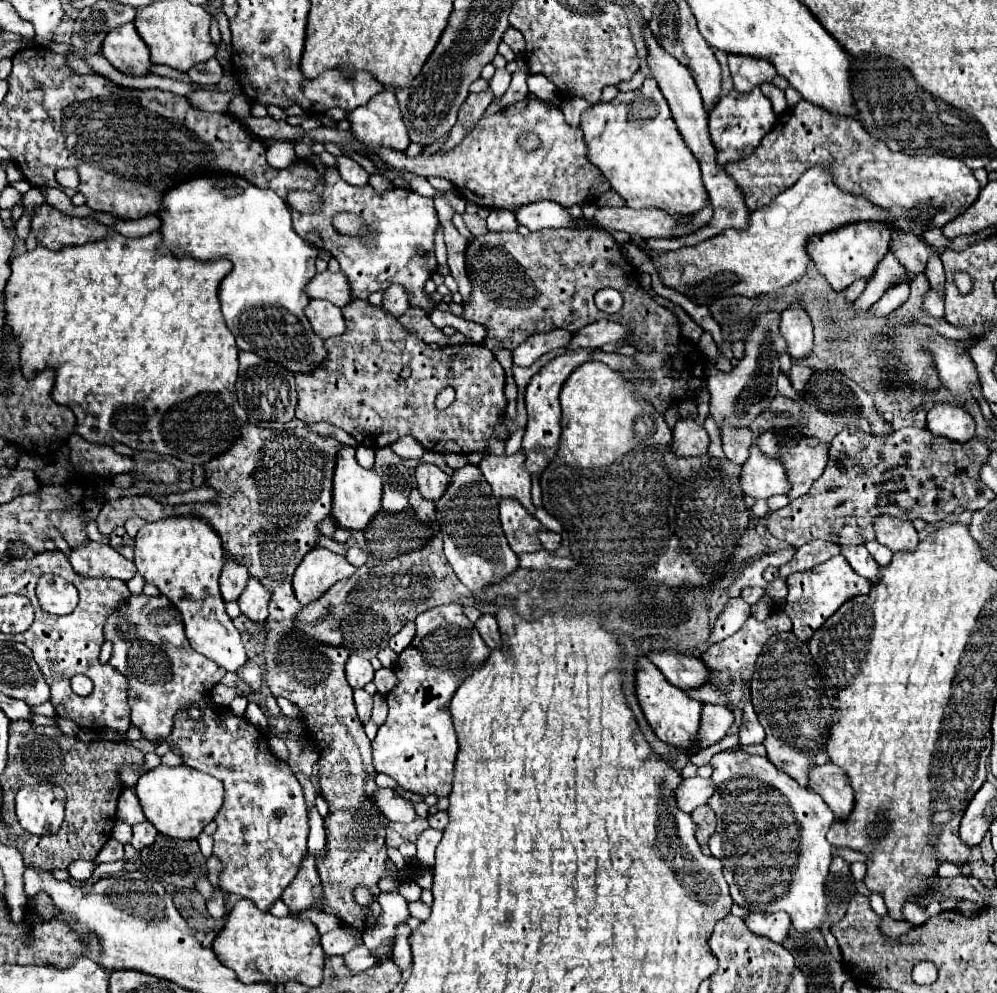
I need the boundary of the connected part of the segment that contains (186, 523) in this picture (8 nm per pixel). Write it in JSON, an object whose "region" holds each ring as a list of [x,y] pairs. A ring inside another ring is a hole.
{"region":[[[177,514],[147,522],[135,536],[137,572],[153,582],[181,612],[185,634],[193,650],[201,652],[227,672],[235,672],[247,662],[247,654],[237,628],[225,612],[219,592],[219,574],[225,564],[221,536],[213,526],[195,514]]]}

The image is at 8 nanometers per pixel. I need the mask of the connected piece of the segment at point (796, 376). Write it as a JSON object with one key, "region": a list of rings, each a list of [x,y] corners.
{"region":[[[793,364],[793,366],[791,366],[789,380],[791,380],[791,386],[793,386],[797,392],[803,390],[803,386],[805,386],[807,380],[809,380],[809,376],[811,376],[811,368],[807,368],[807,366],[803,366],[803,364]]]}

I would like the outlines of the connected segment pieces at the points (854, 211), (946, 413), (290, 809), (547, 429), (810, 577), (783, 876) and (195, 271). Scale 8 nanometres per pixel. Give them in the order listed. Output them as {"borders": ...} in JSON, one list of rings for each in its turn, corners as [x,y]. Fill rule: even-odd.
{"borders":[[[[823,164],[807,168],[807,172],[769,206],[751,212],[749,226],[745,230],[727,228],[725,232],[695,246],[681,246],[669,252],[651,252],[641,238],[633,238],[631,242],[651,258],[665,286],[675,288],[695,304],[709,304],[729,294],[745,294],[749,298],[771,294],[783,286],[799,282],[811,262],[807,252],[811,238],[863,220],[881,220],[889,226],[891,252],[907,268],[909,276],[925,272],[927,258],[933,250],[925,244],[923,236],[895,228],[891,214],[871,204],[865,196],[843,192],[833,182],[829,166]]],[[[949,402],[935,404],[927,412],[927,428],[953,442],[967,442],[975,436],[975,420],[963,408],[951,406]]],[[[203,698],[197,704],[203,710],[203,718],[191,720],[187,716],[187,708],[181,708],[175,716],[169,740],[177,744],[175,752],[183,756],[185,766],[207,772],[219,778],[225,786],[223,806],[215,816],[217,832],[213,834],[215,840],[213,856],[217,856],[223,864],[223,870],[219,874],[221,890],[249,898],[255,902],[259,910],[267,912],[281,898],[283,890],[293,882],[307,856],[309,824],[307,824],[307,804],[303,800],[303,790],[295,774],[291,772],[289,764],[273,756],[267,744],[267,736],[261,730],[257,730],[245,718],[237,718],[227,708],[209,702],[209,698]]],[[[577,348],[577,350],[567,350],[565,354],[553,358],[549,364],[545,364],[529,382],[527,392],[525,392],[525,402],[527,402],[527,428],[525,428],[525,436],[523,436],[523,444],[521,448],[527,454],[527,470],[529,474],[537,474],[541,472],[547,462],[553,458],[553,454],[557,452],[557,442],[559,442],[559,420],[561,420],[561,408],[559,408],[559,392],[563,388],[563,382],[569,378],[569,374],[581,366],[583,362],[591,360],[593,350],[591,348]]],[[[839,554],[839,556],[829,558],[823,564],[813,566],[811,570],[791,574],[787,578],[787,588],[789,588],[789,594],[785,598],[787,604],[783,610],[793,622],[793,634],[797,634],[797,638],[807,642],[823,626],[823,622],[839,610],[839,606],[843,602],[847,602],[849,598],[853,598],[857,594],[867,594],[871,588],[871,582],[867,578],[861,578],[849,566],[849,562]]],[[[725,750],[715,754],[711,764],[717,790],[709,806],[717,814],[717,834],[709,840],[709,848],[723,862],[733,902],[749,912],[783,910],[801,934],[819,930],[829,922],[825,880],[833,846],[825,834],[833,826],[835,814],[819,794],[797,786],[767,758]]],[[[109,230],[107,238],[101,238],[97,242],[87,242],[79,246],[65,246],[61,250],[49,250],[45,246],[37,246],[33,250],[27,250],[25,254],[13,258],[13,270],[11,278],[5,286],[5,306],[7,306],[7,320],[21,338],[21,368],[27,378],[33,378],[35,372],[43,370],[45,366],[53,366],[59,372],[59,380],[55,380],[53,388],[53,400],[57,404],[65,404],[75,412],[77,418],[77,434],[83,436],[87,442],[105,444],[109,446],[109,440],[121,442],[131,446],[133,450],[151,450],[159,454],[171,454],[191,464],[207,464],[213,458],[225,454],[239,438],[241,428],[249,422],[249,416],[239,406],[235,398],[235,380],[239,370],[237,360],[237,344],[235,336],[229,332],[219,304],[219,284],[221,280],[233,270],[233,264],[229,260],[211,260],[201,262],[191,256],[173,256],[171,252],[161,252],[163,248],[163,236],[161,232],[151,232],[149,236],[141,238],[125,238],[117,230]]]]}

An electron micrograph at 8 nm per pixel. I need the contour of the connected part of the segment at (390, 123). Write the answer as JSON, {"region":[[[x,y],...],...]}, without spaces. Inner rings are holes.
{"region":[[[391,90],[375,94],[367,104],[347,114],[353,134],[369,146],[389,146],[393,150],[407,150],[409,134],[397,98]]]}

